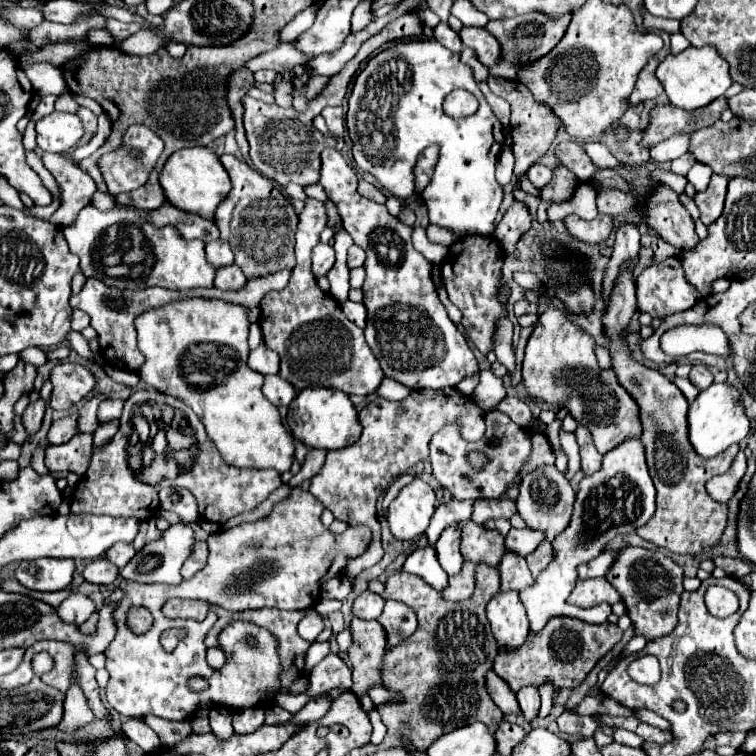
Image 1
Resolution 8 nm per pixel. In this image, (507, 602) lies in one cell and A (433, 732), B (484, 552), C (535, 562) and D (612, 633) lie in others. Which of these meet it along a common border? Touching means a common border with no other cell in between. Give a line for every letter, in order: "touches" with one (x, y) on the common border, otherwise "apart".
A: touches (488, 620)
B: apart
C: apart
D: touches (515, 647)

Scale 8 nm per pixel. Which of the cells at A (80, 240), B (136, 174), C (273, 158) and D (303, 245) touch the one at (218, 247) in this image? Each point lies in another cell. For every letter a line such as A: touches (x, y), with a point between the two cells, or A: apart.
A: touches (206, 257)
B: apart
C: apart
D: apart

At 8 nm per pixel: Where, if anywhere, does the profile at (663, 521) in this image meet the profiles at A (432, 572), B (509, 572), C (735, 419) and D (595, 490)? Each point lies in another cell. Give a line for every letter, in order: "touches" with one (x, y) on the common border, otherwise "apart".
A: apart
B: apart
C: touches (692, 447)
D: touches (652, 482)

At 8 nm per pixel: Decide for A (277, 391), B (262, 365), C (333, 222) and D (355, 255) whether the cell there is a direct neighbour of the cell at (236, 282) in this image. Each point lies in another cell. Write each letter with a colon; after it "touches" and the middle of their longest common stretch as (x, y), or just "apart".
A: apart
B: apart
C: apart
D: apart

